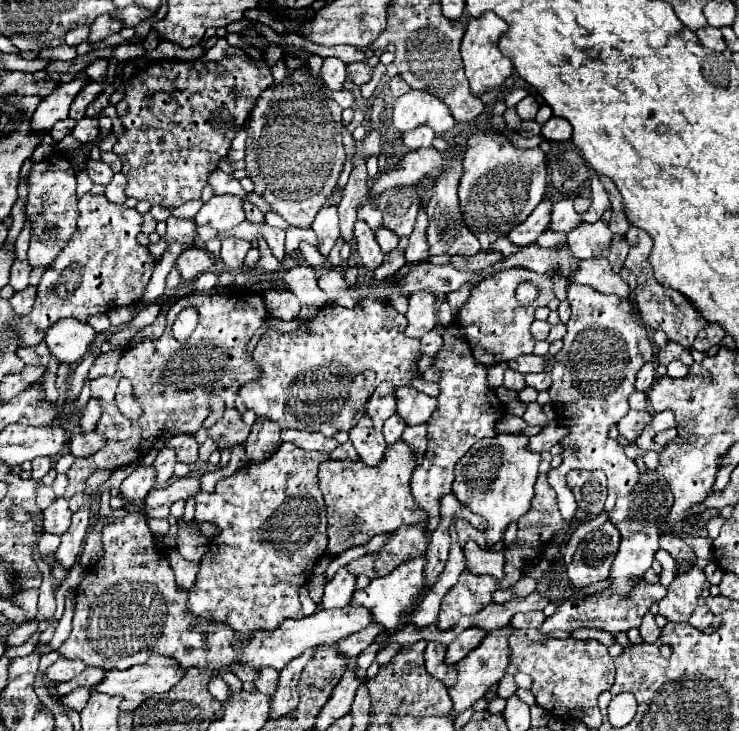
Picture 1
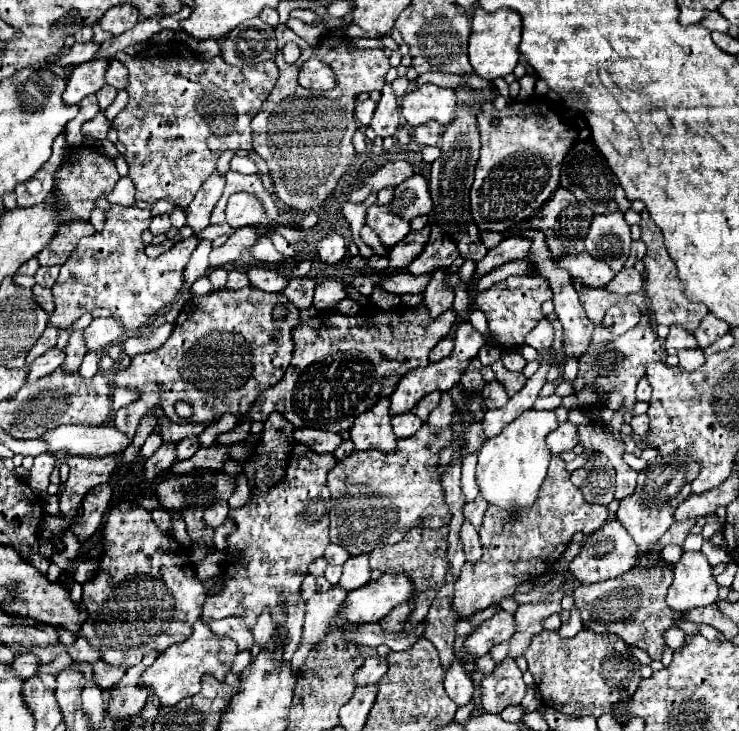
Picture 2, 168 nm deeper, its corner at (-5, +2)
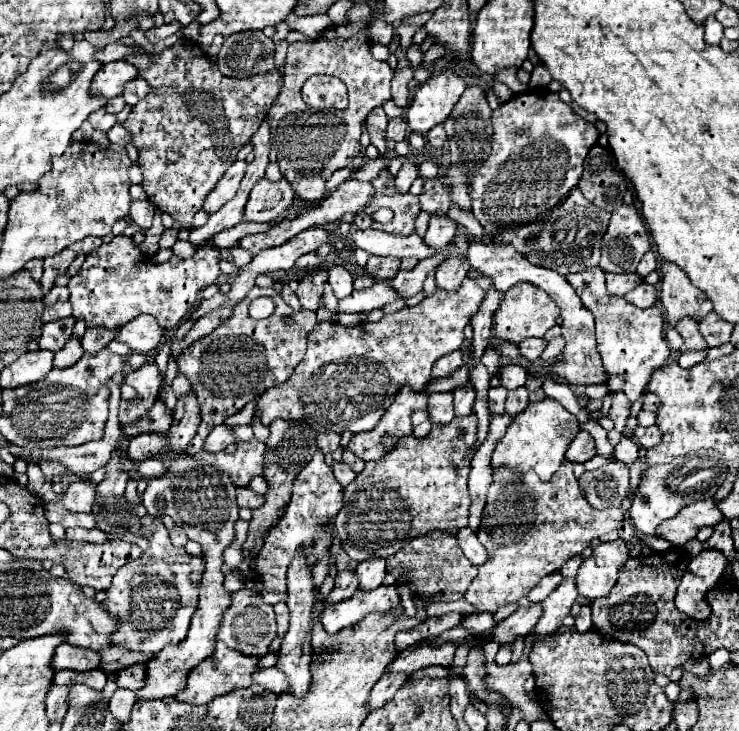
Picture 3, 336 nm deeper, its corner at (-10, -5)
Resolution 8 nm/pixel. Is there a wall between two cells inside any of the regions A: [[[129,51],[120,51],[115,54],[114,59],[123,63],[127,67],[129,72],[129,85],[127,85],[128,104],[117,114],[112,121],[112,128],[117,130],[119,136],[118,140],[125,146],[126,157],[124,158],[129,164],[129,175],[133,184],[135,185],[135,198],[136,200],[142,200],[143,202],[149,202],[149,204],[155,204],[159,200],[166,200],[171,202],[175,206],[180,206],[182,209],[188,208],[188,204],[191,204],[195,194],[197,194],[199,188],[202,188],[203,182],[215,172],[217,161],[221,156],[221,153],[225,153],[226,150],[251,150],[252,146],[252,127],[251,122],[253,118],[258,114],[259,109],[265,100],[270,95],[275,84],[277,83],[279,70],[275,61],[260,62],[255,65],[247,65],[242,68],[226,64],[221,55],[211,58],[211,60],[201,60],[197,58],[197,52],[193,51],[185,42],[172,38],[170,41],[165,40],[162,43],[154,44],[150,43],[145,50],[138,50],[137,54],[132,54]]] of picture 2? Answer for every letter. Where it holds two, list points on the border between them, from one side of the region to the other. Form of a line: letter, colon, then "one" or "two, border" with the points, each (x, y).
A: one

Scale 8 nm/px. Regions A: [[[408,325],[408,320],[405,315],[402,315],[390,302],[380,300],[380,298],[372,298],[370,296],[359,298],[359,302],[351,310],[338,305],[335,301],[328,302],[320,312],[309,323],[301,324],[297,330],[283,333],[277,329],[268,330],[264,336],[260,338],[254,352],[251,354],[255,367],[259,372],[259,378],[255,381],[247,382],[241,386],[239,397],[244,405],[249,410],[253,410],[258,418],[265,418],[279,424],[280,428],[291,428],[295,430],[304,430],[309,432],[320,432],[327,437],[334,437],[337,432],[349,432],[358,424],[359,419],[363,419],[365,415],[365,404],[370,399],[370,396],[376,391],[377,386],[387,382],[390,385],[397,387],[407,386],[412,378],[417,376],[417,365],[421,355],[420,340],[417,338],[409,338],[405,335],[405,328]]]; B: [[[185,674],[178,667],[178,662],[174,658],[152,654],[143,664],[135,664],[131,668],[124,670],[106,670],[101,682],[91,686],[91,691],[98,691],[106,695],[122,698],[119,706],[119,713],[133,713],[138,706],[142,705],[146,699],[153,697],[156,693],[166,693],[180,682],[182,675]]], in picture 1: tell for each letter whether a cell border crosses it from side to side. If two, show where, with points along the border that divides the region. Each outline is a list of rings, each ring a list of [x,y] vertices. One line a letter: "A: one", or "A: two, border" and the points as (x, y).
A: one
B: one

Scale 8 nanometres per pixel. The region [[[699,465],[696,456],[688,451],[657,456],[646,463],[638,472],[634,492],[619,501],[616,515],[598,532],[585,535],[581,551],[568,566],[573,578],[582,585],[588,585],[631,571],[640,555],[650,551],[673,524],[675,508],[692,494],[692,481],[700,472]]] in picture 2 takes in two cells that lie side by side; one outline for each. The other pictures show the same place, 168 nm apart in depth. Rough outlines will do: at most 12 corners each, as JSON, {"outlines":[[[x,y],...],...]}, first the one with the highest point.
{"outlines":[[[695,455],[657,456],[614,518],[640,555],[673,524],[700,472]],[[613,517],[568,571],[582,585],[631,571],[640,552]]]}

